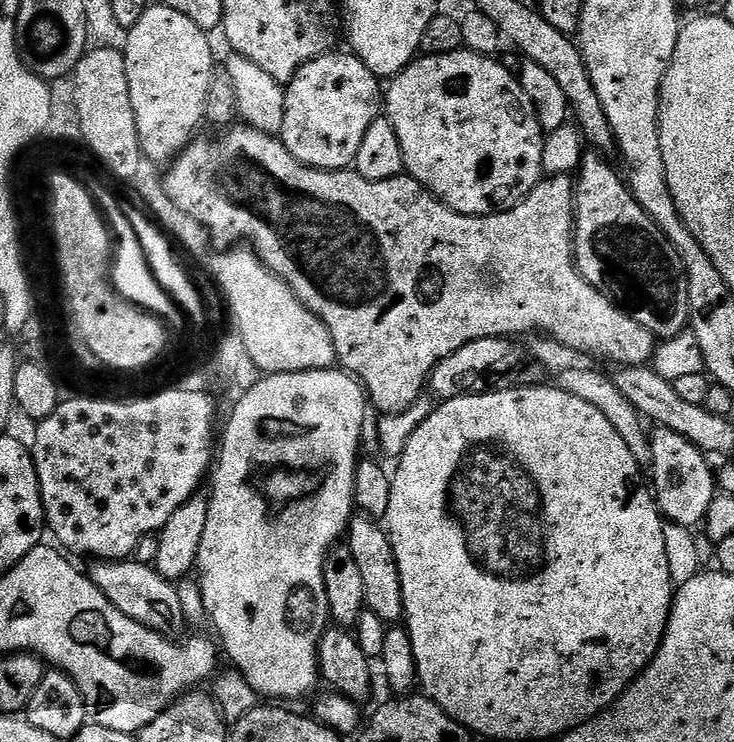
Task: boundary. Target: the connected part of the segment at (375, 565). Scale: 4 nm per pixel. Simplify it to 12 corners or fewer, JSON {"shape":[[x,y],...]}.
{"shape":[[353,515],[346,543],[362,574],[364,607],[404,620],[392,537]]}

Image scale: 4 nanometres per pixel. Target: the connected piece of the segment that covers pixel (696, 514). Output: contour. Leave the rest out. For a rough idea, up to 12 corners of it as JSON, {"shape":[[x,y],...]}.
{"shape":[[651,433],[650,484],[660,515],[695,529],[718,476],[694,442]]}

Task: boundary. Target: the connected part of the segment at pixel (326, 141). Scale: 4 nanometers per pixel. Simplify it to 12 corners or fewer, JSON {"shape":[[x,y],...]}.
{"shape":[[348,50],[286,85],[279,139],[300,164],[351,169],[381,115]]}

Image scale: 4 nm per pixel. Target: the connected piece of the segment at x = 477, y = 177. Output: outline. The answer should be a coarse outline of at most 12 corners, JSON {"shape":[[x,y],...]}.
{"shape":[[499,59],[391,77],[407,175],[463,216],[518,206],[546,133]]}

